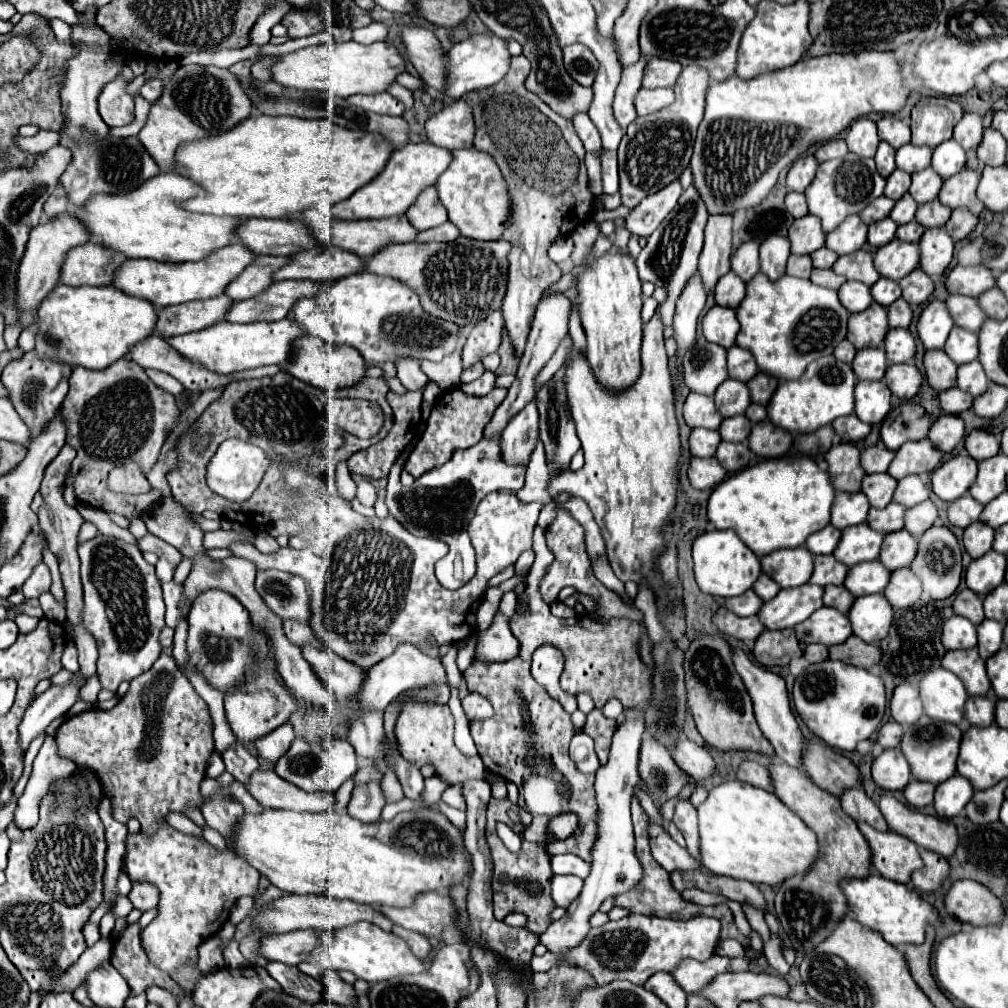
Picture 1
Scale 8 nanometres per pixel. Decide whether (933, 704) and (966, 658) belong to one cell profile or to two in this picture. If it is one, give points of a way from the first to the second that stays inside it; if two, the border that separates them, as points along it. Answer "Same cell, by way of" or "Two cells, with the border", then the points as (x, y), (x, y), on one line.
Two cells, with the border (941, 666), (960, 678), (969, 696)

